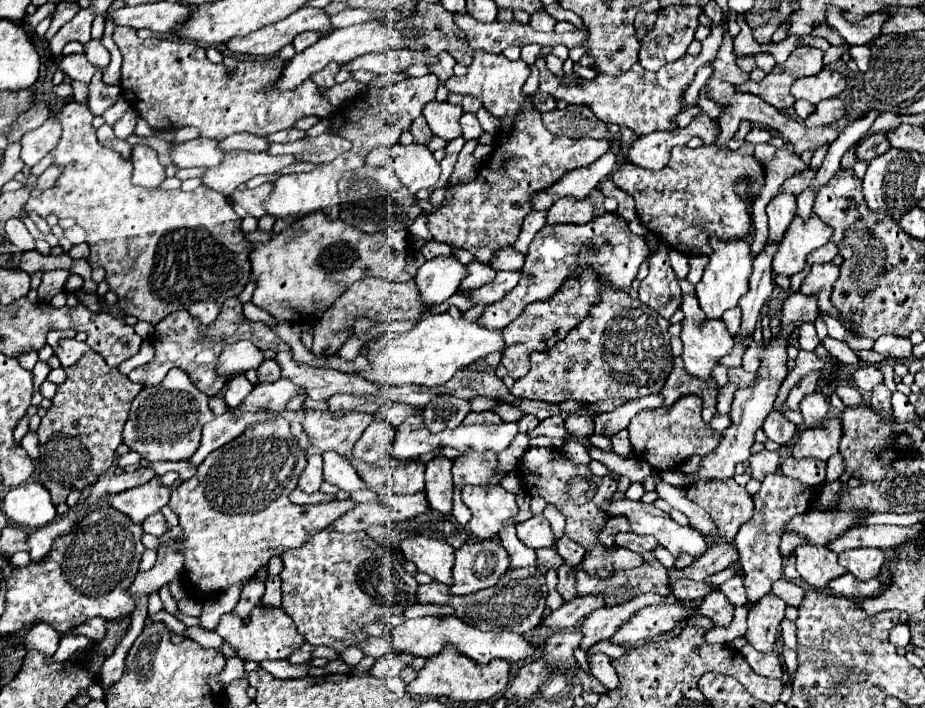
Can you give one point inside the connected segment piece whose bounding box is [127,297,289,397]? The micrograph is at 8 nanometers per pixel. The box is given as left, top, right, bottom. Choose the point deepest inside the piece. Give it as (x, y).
(180, 340)

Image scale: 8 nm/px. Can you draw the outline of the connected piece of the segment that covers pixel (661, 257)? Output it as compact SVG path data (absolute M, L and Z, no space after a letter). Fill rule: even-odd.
M649 233L649 237L659 243L659 251L651 253L651 257L649 257L649 275L641 281L639 301L645 303L647 307L655 309L661 317L671 319L673 313L681 305L679 281L671 269L669 257L667 257L669 247L665 247L661 243L661 239L657 239L657 235Z

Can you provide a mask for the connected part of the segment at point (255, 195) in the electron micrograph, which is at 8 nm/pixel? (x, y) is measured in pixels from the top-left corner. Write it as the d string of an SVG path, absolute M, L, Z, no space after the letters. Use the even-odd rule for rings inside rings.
M263 183L261 187L255 189L247 189L247 191L235 191L231 195L233 203L239 203L247 213L251 213L253 217L263 217L265 209L263 209L263 201L269 197L269 191L273 191L273 183Z

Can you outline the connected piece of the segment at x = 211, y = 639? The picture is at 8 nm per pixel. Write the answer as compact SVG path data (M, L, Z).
M185 627L185 635L203 647L215 647L215 649L219 649L223 641L219 635L215 635L215 631L205 631L201 627Z

